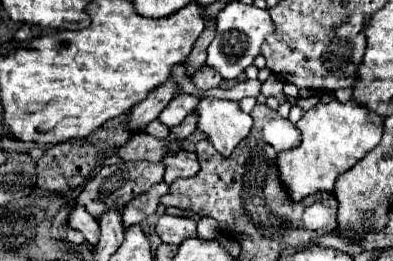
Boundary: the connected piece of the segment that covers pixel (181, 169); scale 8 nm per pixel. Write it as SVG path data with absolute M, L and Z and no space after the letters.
M178 150L178 154L168 154L162 162L166 166L164 180L168 184L172 184L176 178L196 176L198 170L200 170L200 164L198 164L196 154L190 152L190 150Z

